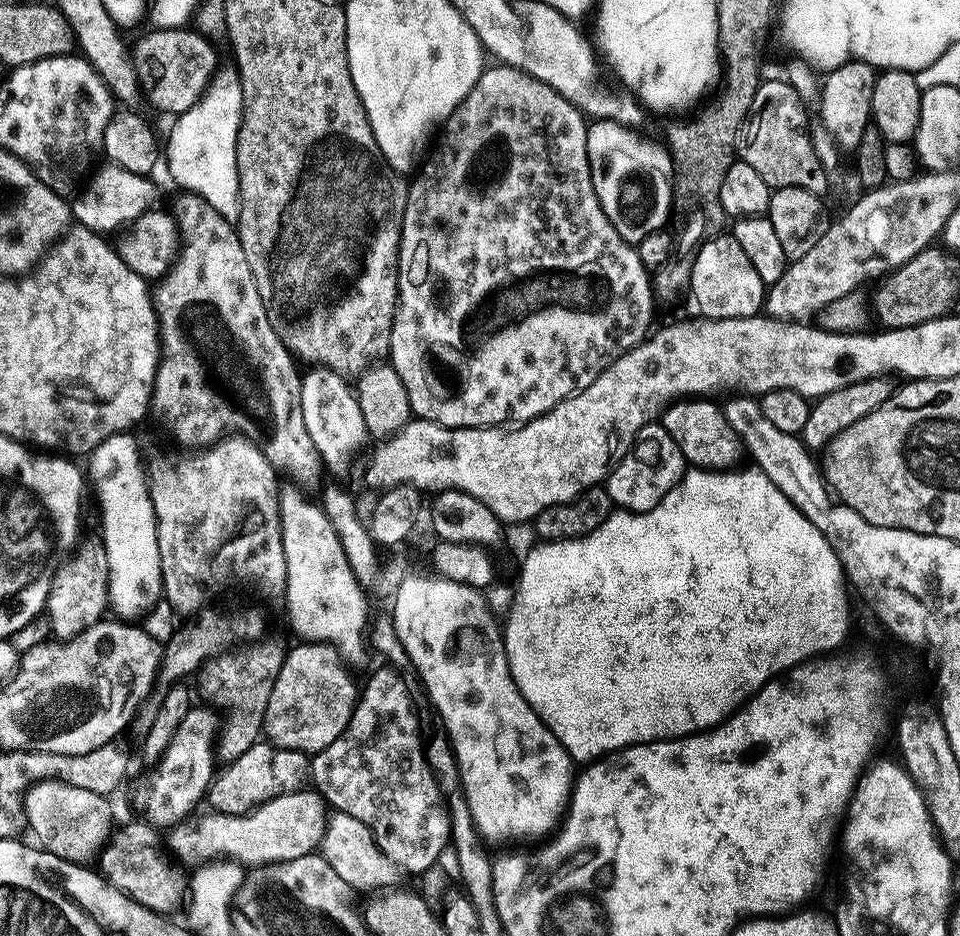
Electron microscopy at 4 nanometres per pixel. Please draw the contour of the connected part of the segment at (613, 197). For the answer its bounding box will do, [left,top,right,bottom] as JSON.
[586,119,672,246]

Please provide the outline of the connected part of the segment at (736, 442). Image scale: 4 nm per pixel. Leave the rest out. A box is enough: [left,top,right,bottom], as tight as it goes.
[662,398,742,470]

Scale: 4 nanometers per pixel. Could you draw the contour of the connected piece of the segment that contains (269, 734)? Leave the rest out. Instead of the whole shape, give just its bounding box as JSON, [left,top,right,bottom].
[262,642,358,754]

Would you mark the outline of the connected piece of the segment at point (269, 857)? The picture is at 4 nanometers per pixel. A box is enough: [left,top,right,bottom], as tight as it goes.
[167,788,326,868]

